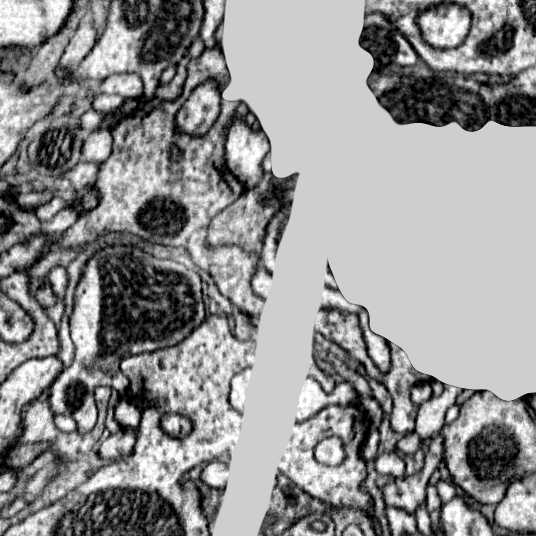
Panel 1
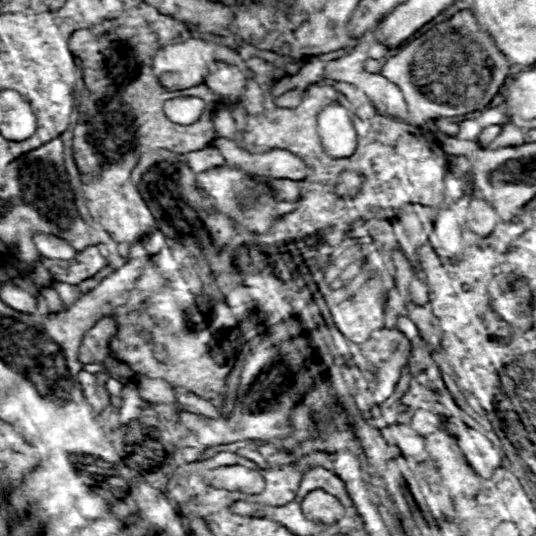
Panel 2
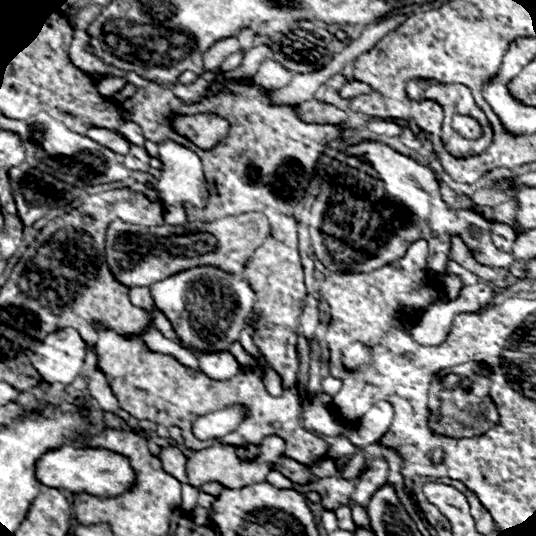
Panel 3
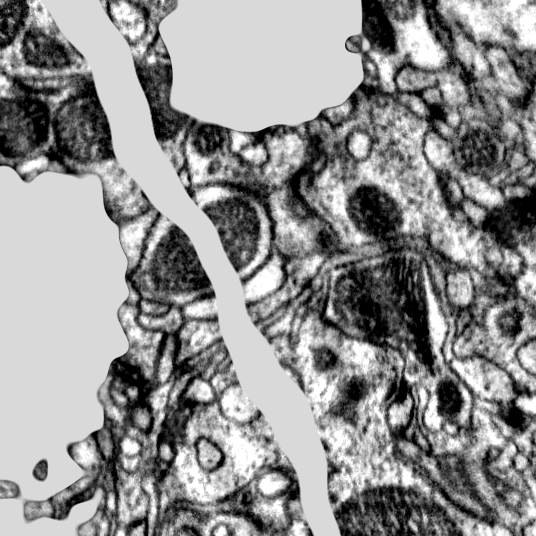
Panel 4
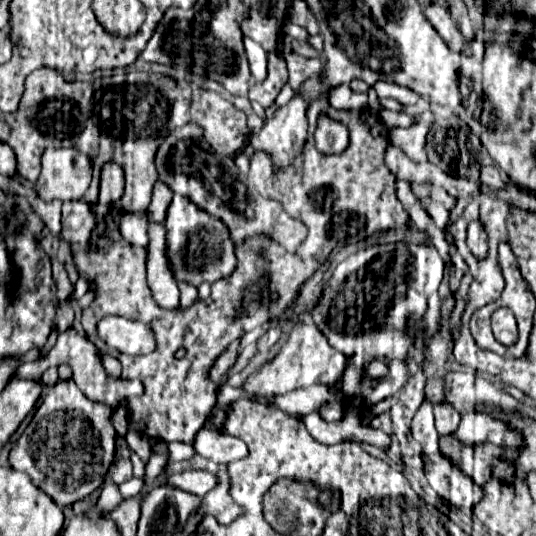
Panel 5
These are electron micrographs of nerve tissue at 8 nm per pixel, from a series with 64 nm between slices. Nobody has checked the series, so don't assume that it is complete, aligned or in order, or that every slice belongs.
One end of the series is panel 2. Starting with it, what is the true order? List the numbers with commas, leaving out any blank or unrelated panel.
2, 5, 3, 1, 4

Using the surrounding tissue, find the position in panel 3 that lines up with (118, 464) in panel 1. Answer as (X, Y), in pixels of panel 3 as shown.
(499, 308)

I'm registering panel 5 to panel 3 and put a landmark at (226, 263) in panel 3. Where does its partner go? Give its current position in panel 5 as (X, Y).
(244, 233)

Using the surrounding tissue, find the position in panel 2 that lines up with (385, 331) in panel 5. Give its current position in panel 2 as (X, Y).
(328, 386)

